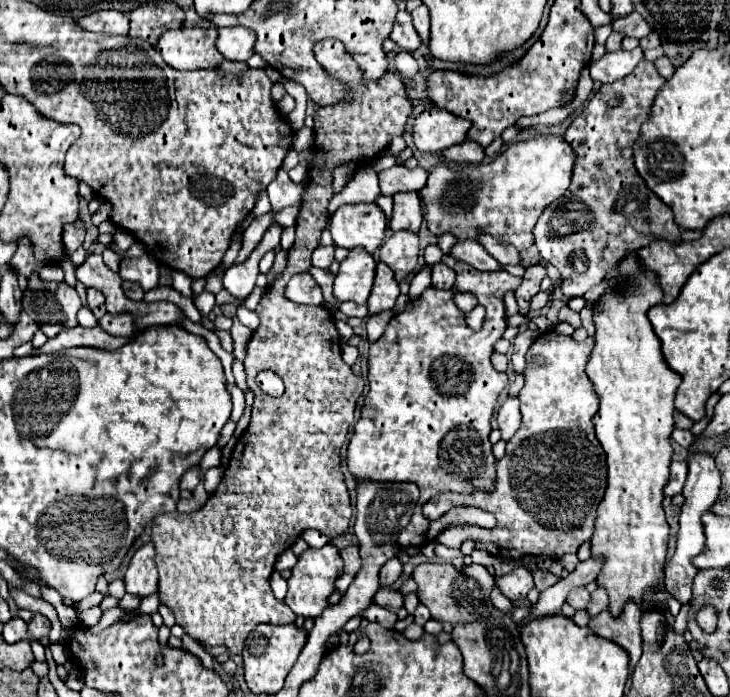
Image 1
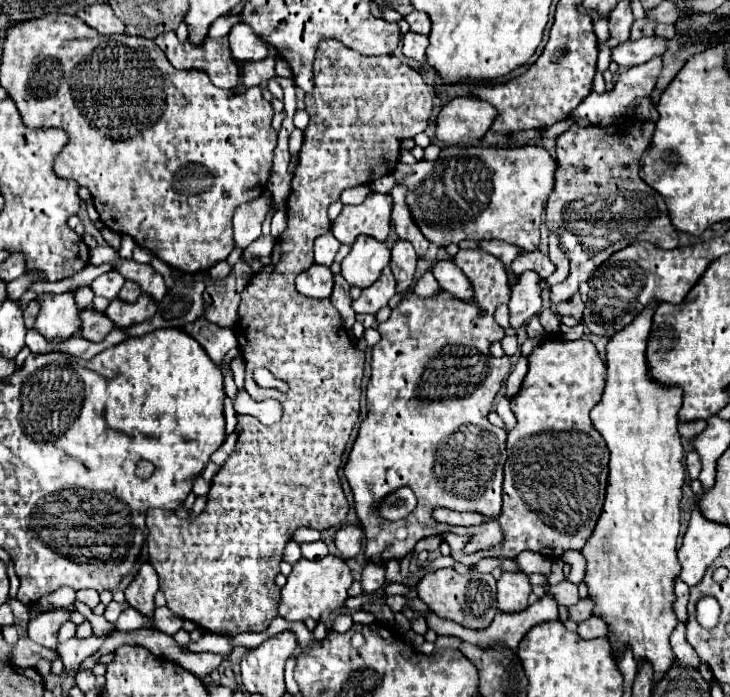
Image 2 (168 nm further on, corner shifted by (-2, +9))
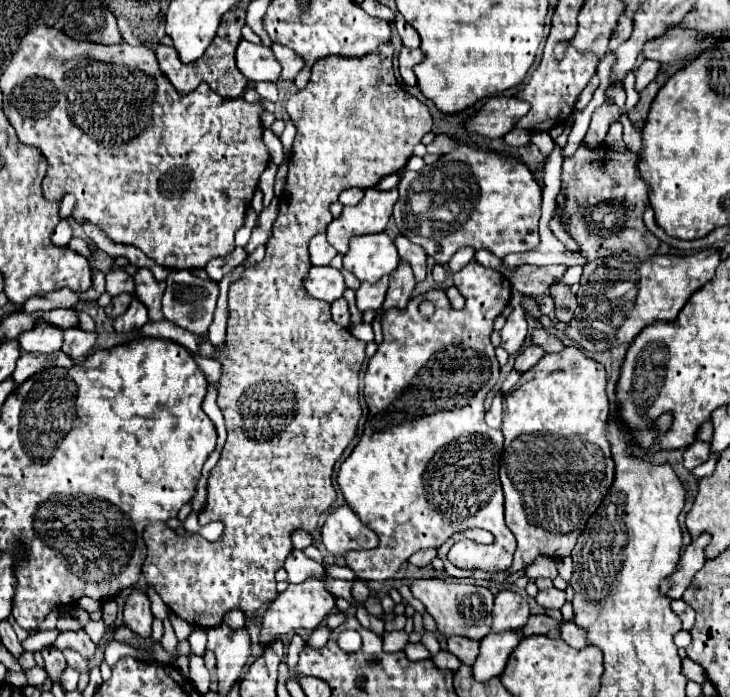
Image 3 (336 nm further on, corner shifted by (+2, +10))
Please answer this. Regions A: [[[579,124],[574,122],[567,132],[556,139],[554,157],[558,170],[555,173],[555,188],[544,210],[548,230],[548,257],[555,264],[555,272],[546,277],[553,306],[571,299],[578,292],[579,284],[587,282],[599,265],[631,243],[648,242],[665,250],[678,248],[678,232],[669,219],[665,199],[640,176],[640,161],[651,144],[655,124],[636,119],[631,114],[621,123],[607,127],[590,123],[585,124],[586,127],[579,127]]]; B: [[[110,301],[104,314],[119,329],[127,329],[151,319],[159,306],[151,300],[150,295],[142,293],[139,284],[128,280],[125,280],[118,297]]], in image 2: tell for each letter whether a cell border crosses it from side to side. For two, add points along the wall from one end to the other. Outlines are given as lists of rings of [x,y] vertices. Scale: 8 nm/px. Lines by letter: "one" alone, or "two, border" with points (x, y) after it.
A: two, border (548, 232), (553, 230), (558, 235), (561, 250), (569, 260), (566, 278), (550, 286)
B: two, border (142, 294), (131, 303), (117, 297)

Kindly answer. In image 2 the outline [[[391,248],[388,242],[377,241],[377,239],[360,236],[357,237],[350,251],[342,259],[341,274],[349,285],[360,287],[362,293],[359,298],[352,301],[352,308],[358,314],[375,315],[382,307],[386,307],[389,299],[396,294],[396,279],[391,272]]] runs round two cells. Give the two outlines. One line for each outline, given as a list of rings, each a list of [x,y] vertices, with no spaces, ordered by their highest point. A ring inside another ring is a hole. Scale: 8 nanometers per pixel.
[[[360,236],[350,246],[348,255],[342,259],[341,274],[349,285],[362,290],[381,278],[390,261],[391,248],[387,241]]]
[[[386,267],[381,278],[373,285],[362,289],[359,298],[352,301],[352,308],[358,314],[375,315],[382,307],[386,307],[389,299],[396,294],[396,279],[390,267]]]

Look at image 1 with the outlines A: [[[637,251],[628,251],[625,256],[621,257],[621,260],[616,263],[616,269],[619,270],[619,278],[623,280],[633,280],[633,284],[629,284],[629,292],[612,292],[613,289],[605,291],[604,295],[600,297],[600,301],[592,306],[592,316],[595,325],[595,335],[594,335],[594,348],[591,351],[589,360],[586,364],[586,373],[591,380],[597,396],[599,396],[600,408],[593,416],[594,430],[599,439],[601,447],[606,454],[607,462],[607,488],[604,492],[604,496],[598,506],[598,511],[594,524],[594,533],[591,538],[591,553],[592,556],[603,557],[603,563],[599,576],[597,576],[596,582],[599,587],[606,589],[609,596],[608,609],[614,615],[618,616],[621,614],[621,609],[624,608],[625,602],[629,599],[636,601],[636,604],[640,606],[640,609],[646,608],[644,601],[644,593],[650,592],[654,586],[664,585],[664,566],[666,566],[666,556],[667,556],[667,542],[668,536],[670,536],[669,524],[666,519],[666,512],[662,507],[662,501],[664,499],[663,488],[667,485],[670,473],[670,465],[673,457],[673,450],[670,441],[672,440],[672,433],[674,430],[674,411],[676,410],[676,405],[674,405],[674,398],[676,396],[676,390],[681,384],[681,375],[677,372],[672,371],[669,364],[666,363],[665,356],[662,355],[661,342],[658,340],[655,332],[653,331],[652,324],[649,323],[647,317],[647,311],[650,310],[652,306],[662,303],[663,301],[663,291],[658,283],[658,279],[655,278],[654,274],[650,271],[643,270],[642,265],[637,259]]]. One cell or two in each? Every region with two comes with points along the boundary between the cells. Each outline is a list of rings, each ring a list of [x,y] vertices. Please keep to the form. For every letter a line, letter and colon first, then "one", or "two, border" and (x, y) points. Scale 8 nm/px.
A: one

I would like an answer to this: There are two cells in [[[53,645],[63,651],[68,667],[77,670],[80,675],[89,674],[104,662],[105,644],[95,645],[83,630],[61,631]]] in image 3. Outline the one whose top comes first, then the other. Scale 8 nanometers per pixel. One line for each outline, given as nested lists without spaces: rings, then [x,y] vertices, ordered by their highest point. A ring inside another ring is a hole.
[[[83,630],[61,631],[53,642],[58,650],[76,650],[84,658],[91,658],[96,651],[96,645]]]
[[[105,644],[96,645],[96,651],[91,658],[84,658],[79,652],[72,649],[64,650],[63,655],[66,658],[68,667],[77,670],[80,675],[85,675],[89,674],[89,672],[91,672],[96,666],[101,666],[101,663],[104,662],[103,650],[105,647]]]

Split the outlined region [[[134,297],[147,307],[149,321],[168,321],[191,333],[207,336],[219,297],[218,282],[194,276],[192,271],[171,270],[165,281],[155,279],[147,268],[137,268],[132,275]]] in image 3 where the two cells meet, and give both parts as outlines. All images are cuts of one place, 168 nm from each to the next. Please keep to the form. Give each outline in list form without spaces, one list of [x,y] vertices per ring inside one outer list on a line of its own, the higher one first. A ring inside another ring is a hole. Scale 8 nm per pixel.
[[[137,268],[132,275],[134,280],[134,297],[147,307],[149,321],[164,320],[162,316],[162,297],[166,288],[164,281],[155,279],[147,268]]]
[[[171,270],[164,281],[166,288],[162,297],[162,316],[164,321],[181,326],[191,333],[207,336],[213,320],[219,297],[218,282],[194,276],[192,271]]]

